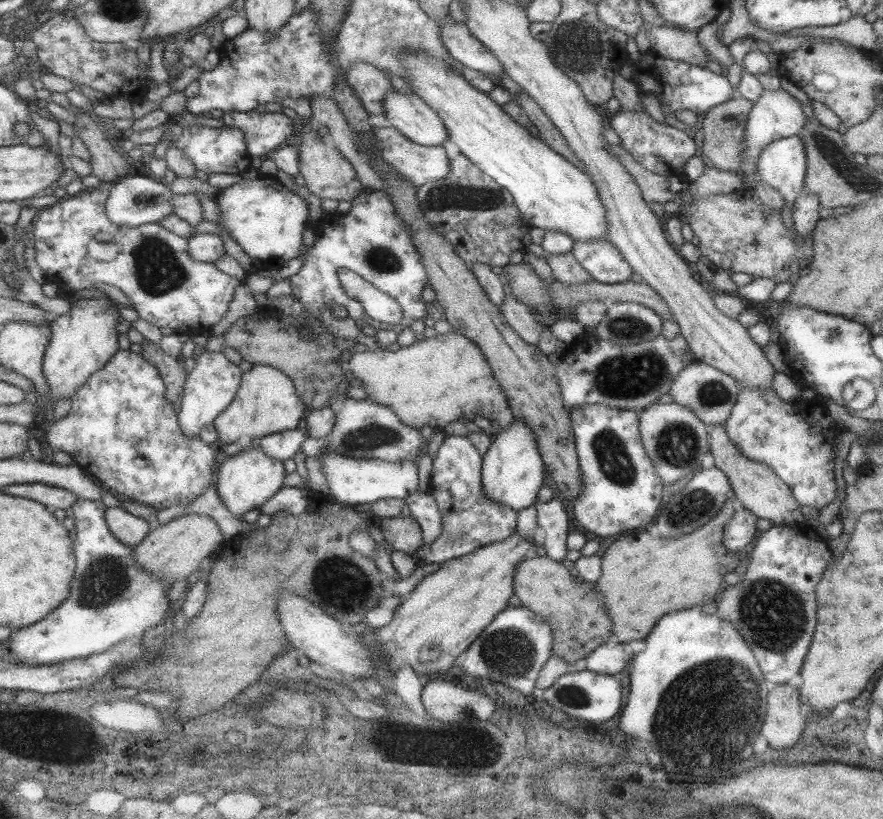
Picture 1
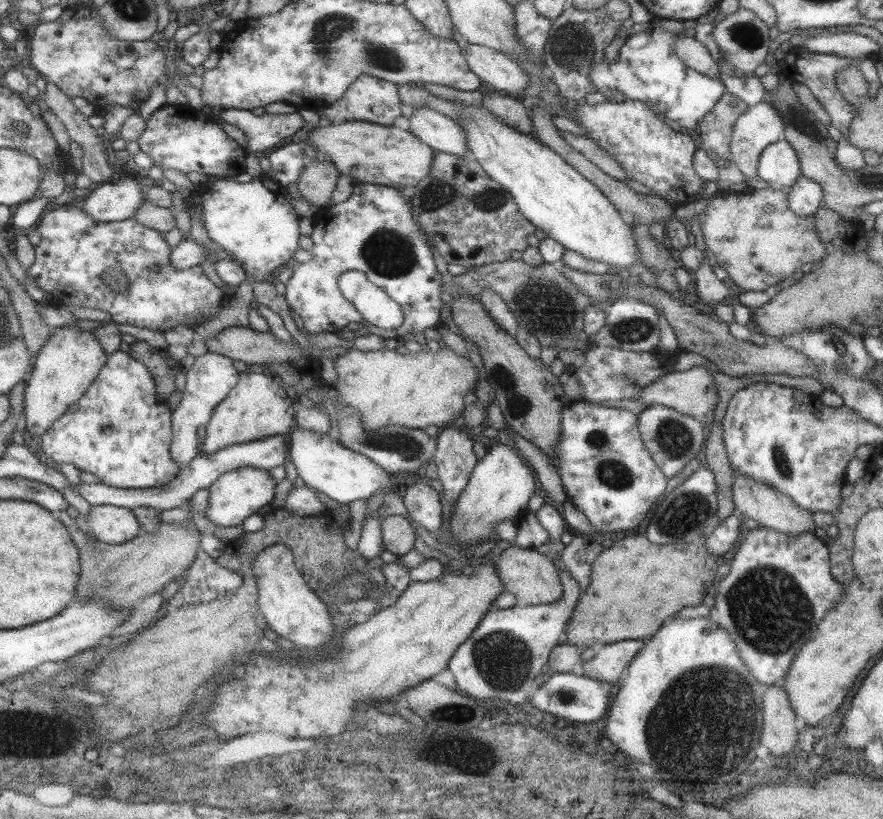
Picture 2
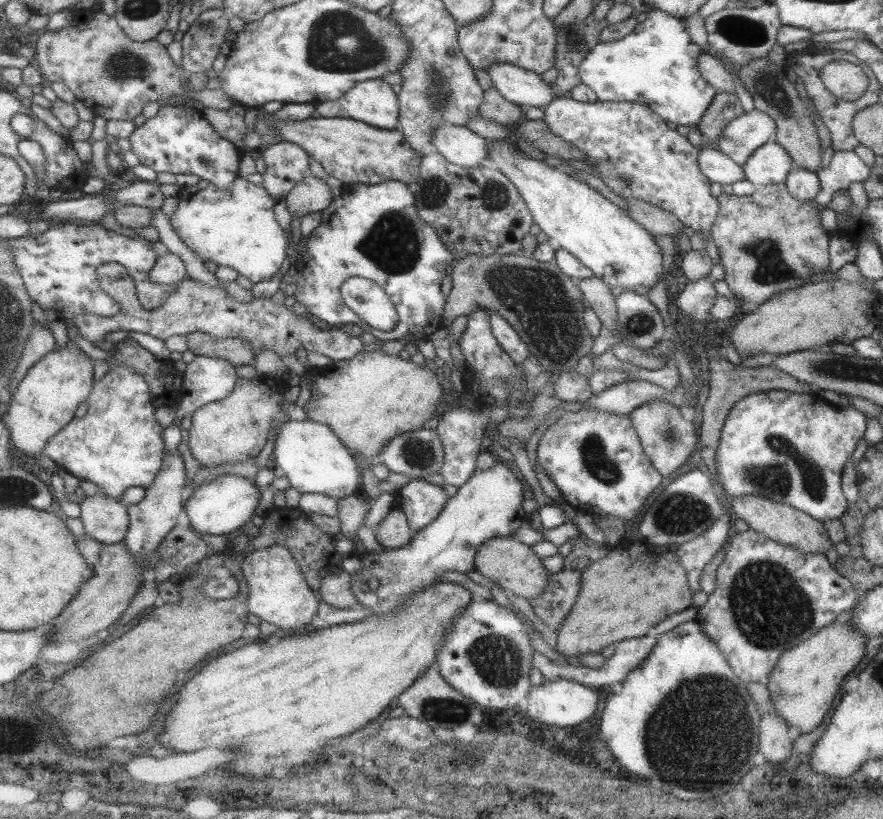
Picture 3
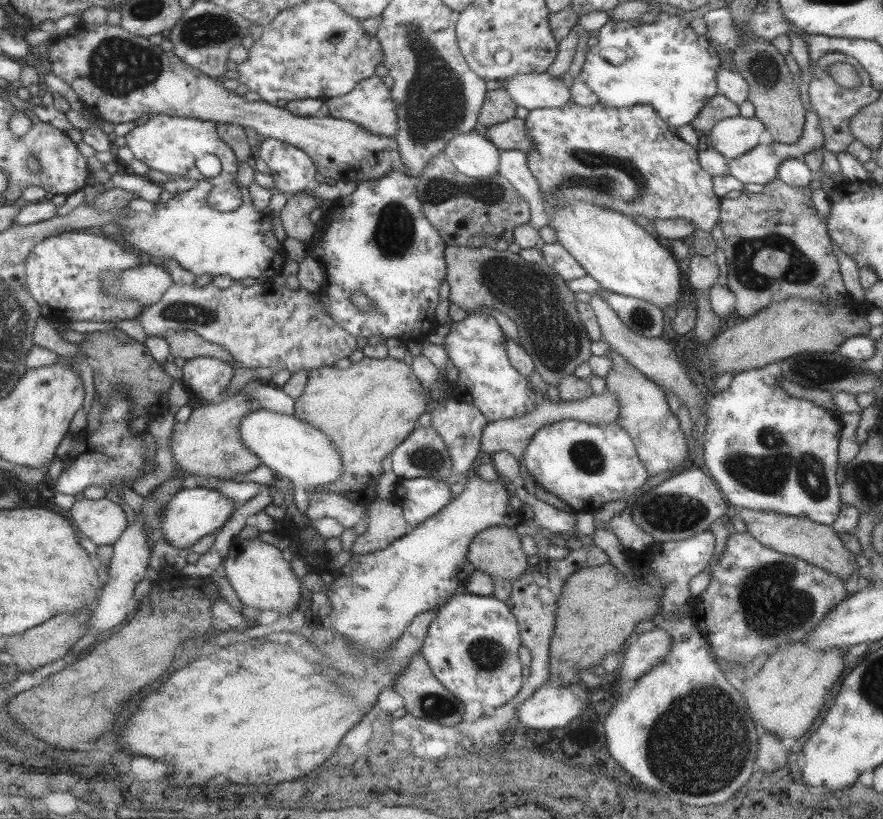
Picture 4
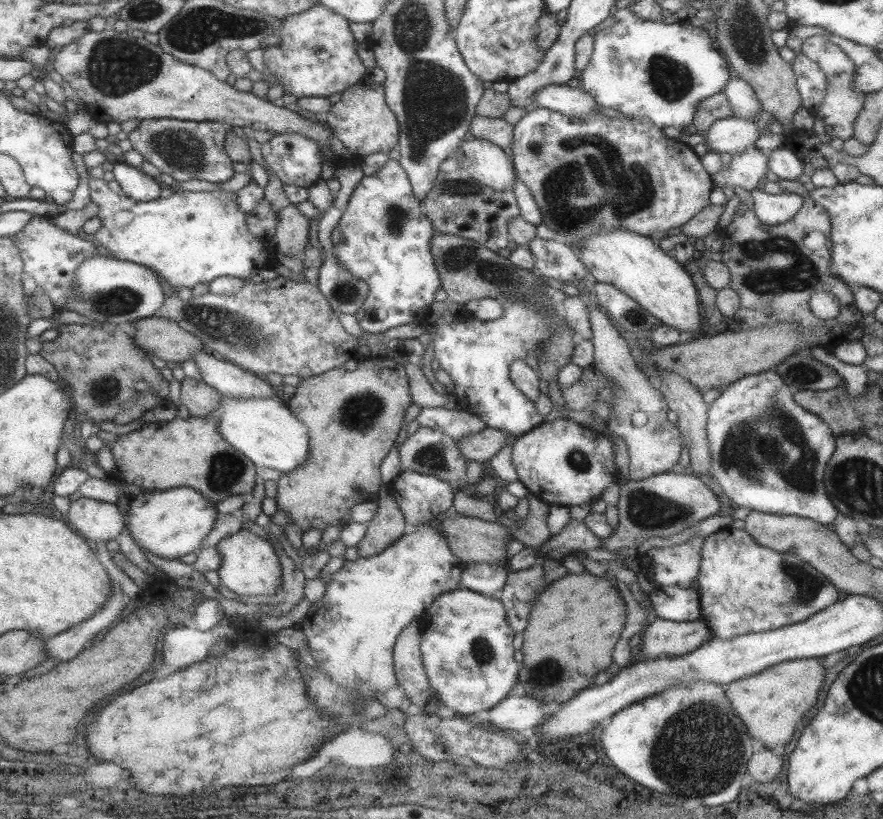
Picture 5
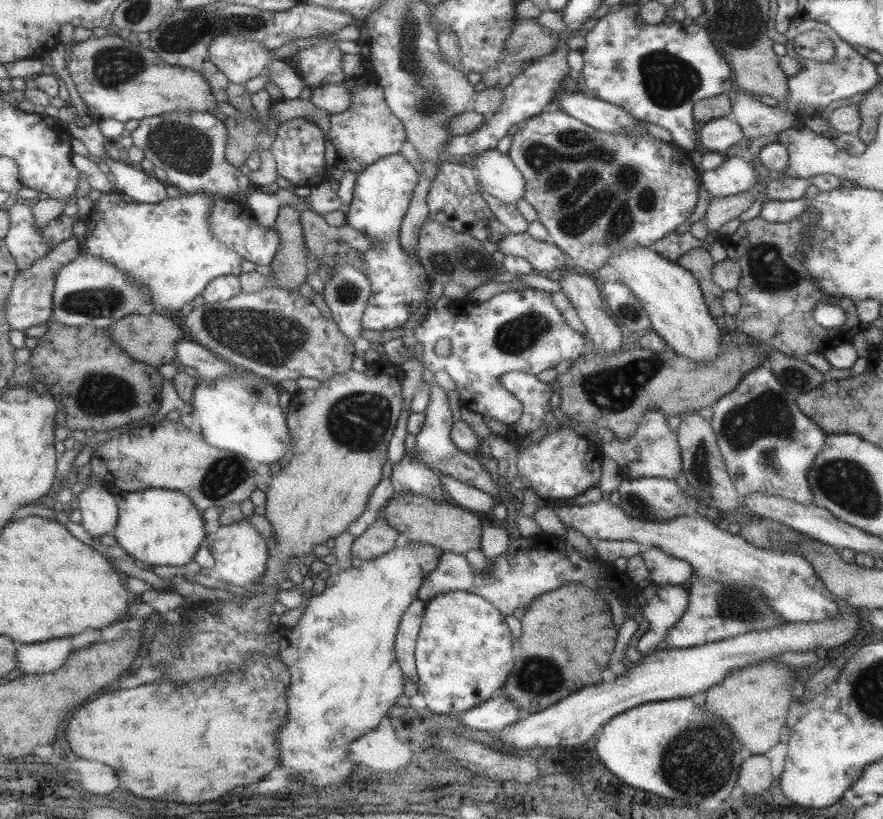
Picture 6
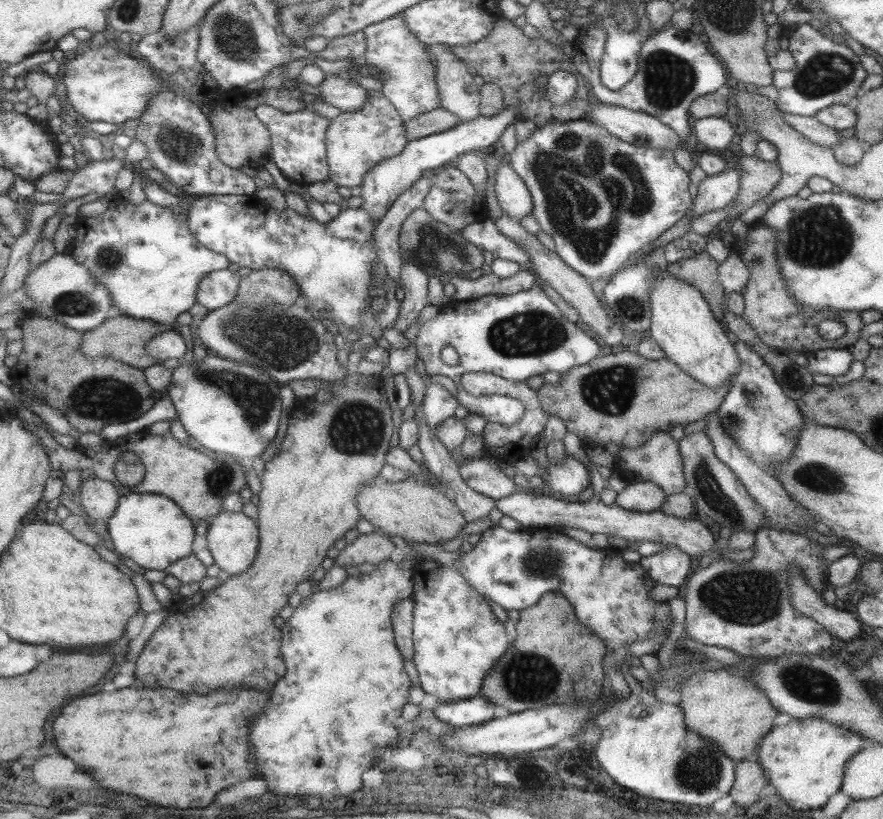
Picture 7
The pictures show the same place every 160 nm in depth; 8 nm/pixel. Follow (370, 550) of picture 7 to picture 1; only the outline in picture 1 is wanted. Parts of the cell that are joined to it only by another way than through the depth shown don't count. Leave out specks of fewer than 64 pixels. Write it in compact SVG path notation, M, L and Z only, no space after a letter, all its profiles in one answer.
M411 516L380 518L380 530L385 542L407 555L414 553L422 544L422 530Z

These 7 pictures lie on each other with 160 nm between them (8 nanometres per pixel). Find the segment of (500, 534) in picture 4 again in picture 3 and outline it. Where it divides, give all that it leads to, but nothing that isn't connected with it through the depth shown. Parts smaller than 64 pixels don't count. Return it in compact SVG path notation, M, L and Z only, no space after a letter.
M513 536L493 537L476 548L474 570L491 579L505 591L529 600L541 594L546 585L547 570L530 546L515 540Z

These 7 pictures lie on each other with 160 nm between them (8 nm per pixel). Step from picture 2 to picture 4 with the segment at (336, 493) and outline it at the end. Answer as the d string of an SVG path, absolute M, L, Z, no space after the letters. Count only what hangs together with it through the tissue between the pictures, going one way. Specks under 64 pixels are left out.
M253 409L240 418L240 441L247 450L276 475L285 476L294 484L292 499L297 510L305 514L309 501L307 490L333 482L340 473L338 450L319 429L298 420L294 415L279 414L267 409Z

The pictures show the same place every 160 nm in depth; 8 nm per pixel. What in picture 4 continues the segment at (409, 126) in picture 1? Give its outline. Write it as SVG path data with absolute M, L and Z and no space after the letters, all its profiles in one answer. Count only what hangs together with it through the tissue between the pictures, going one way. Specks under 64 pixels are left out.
M472 130L456 133L443 148L443 156L468 178L490 179L498 174L499 149Z

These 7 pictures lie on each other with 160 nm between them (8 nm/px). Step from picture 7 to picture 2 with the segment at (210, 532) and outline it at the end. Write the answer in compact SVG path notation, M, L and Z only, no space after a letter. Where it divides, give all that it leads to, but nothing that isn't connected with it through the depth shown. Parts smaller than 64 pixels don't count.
M282 544L266 546L251 561L251 572L257 587L257 608L263 615L267 628L271 629L279 637L293 642L297 648L304 647L309 650L319 650L325 644L329 644L329 640L334 636L329 616L330 612L326 608L326 604L309 588L309 585L303 580L300 572L296 569L294 556L290 549Z

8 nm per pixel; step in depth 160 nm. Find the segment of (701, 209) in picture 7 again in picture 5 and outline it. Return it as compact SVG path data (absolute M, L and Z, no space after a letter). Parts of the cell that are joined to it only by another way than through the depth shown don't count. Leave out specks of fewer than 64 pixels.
M751 147L741 154L733 154L729 164L710 178L714 187L737 186L751 192L761 187L767 170L766 154Z

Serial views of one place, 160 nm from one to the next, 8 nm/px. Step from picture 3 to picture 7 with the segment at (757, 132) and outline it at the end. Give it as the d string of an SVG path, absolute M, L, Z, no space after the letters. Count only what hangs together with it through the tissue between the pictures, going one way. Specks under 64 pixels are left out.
M715 116L691 120L691 131L699 147L710 152L725 149L735 134L733 123Z

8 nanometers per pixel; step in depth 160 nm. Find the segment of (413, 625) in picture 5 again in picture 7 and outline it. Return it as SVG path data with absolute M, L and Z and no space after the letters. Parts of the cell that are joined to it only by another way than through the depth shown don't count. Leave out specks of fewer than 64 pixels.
M409 596L396 600L391 607L391 627L394 633L394 644L404 660L411 659L414 654L412 642L413 617L411 617L413 601Z

